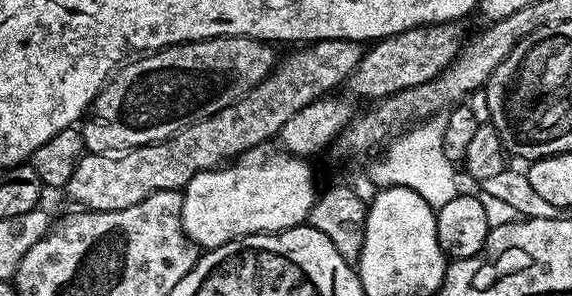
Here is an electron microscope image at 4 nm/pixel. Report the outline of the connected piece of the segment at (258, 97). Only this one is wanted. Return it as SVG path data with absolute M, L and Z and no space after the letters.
M324 38L321 42L304 44L293 50L296 50L293 54L288 54L285 58L283 55L282 61L272 73L248 94L239 98L233 106L227 106L208 118L200 118L192 122L170 138L164 138L161 142L151 142L148 146L136 146L132 150L125 150L117 154L85 153L80 159L78 168L74 168L74 176L70 176L66 193L80 205L77 207L91 212L130 208L159 190L183 191L188 181L198 176L198 172L217 169L225 160L235 159L250 148L265 145L279 135L282 124L286 124L286 120L290 120L294 112L306 108L306 104L315 102L317 98L323 98L329 92L335 91L332 90L335 86L343 87L354 72L354 68L358 68L365 47L361 43L351 42L348 38Z

